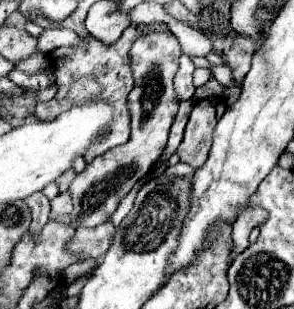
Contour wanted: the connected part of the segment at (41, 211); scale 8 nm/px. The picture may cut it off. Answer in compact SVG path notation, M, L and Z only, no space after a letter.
M34 192L32 196L28 196L24 200L28 204L28 208L32 210L32 224L30 224L30 232L40 232L44 228L44 224L50 218L50 200L42 194L42 192Z

